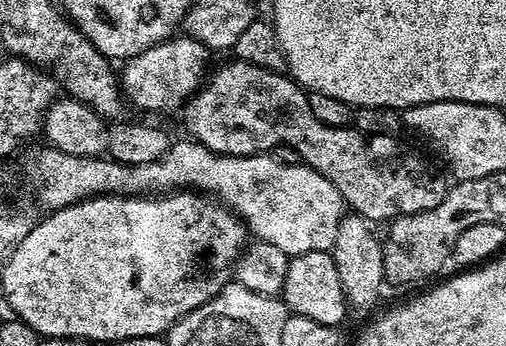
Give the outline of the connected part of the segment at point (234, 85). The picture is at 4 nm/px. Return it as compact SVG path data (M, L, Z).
M236 58L229 60L228 64L221 65L216 72L214 69L206 77L203 87L182 105L186 135L196 144L222 156L257 156L270 153L283 144L289 146L297 150L302 163L317 170L317 174L329 178L329 182L337 186L337 190L343 195L344 205L352 213L363 216L370 222L390 222L399 216L431 211L445 198L449 187L448 177L443 177L421 153L414 152L407 144L402 144L398 135L367 135L359 132L354 126L329 126L321 122L317 114L313 114L307 104L308 93L296 84L290 75L271 72Z

